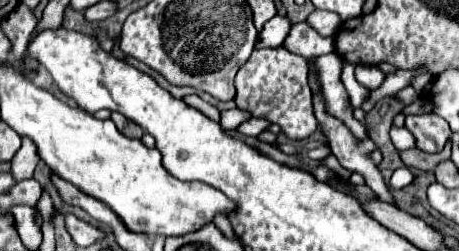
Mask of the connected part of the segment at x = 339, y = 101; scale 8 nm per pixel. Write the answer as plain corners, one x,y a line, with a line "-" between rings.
336,54
328,56
312,56
308,58
308,66
316,68
316,80
320,84
320,96
324,100
326,112
338,120
342,120
356,140
366,140
366,128
362,122
354,118
354,108
350,104
350,96
340,80
342,74
342,58

